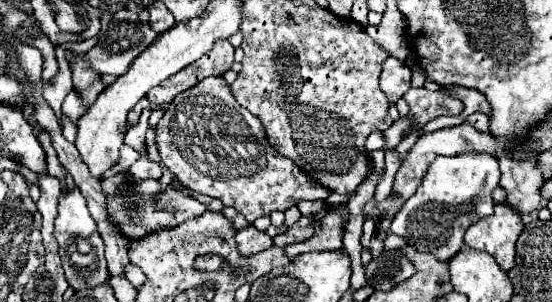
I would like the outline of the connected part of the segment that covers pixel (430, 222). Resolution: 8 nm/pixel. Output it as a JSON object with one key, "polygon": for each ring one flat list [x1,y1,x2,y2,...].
{"polygon":[[469,152,469,154,459,154,459,156,441,156,441,158,435,158,433,164,429,166,429,170,425,172,425,178,421,180,417,192,403,204,401,212,397,212,397,218,393,218,393,222,391,222,391,232,395,232,397,236,401,236,401,238,403,238,407,244,411,244,415,250,419,250,419,252,429,252,429,254,433,254,437,260,445,262,445,260,449,260,451,256,455,256,455,254,463,248,463,234,465,234,465,230,467,230,473,222,477,222,477,220,493,214,495,202,493,202,493,196,491,196,491,194,493,194,493,190,495,190,497,186,499,186,499,164,497,164,497,158,491,156,491,154,485,154,485,152]]}

